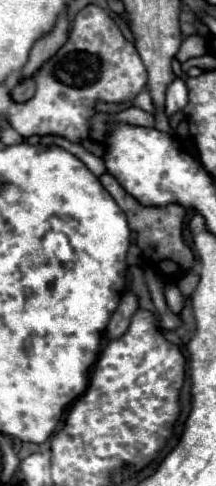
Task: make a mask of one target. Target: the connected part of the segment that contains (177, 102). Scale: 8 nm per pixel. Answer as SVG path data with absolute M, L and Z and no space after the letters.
M175 80L169 88L167 88L167 98L165 98L165 112L167 118L173 118L179 110L183 110L187 106L187 86L183 80Z

